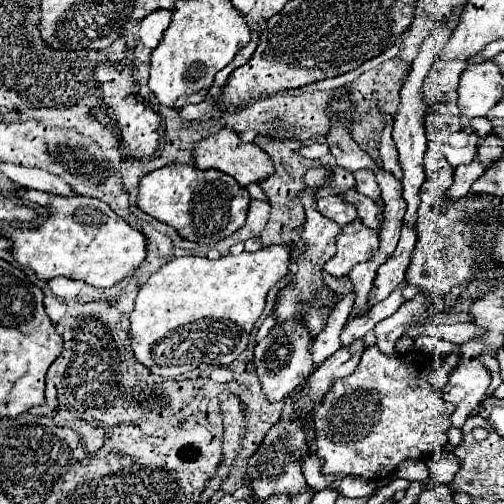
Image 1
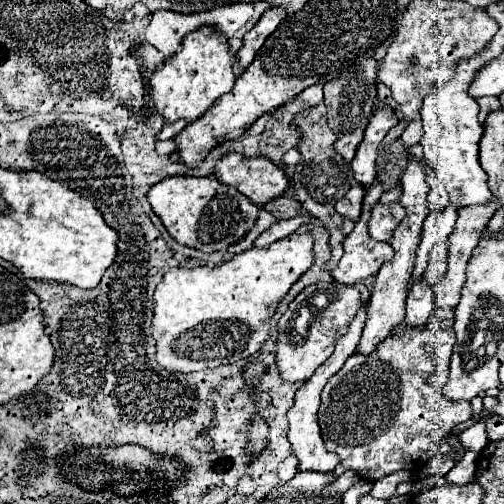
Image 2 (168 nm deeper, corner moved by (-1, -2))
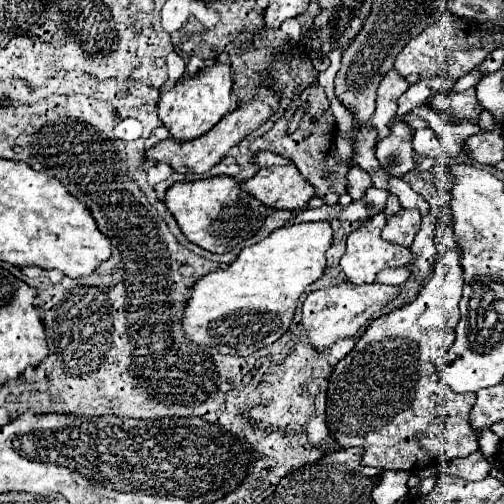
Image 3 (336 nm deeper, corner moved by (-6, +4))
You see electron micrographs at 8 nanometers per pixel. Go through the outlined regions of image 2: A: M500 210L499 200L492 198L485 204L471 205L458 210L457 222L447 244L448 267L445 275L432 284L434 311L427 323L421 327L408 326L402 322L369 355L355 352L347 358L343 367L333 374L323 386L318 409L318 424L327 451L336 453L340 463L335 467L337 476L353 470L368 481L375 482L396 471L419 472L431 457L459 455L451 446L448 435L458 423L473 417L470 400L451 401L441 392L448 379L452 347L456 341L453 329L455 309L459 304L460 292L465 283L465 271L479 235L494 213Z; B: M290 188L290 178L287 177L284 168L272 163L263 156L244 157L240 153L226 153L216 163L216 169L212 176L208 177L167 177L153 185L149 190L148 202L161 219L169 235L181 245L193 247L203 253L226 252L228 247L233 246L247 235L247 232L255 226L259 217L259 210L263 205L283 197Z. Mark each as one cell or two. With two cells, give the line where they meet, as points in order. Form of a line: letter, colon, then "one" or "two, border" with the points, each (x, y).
A: one
B: two, border (212, 175), (222, 184), (234, 186), (259, 208)

